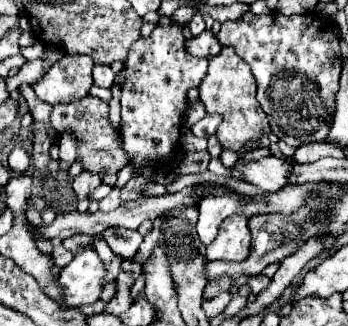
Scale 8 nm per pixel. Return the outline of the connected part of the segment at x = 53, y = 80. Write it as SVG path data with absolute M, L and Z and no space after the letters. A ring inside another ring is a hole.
M64 55L58 63L50 67L50 71L34 85L36 95L50 103L72 103L88 95L92 81L94 61L88 55Z

